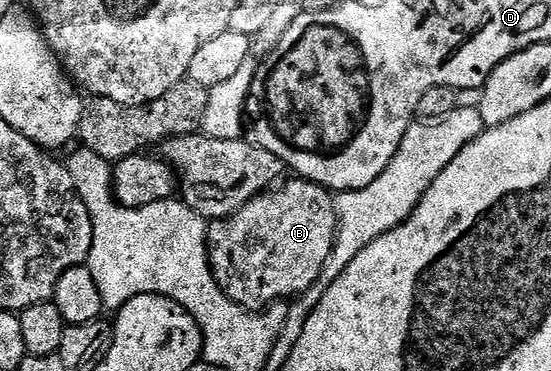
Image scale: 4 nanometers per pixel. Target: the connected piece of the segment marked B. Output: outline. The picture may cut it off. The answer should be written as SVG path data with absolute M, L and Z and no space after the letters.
M291 178L288 184L282 184L255 196L231 216L210 221L207 230L207 255L211 257L211 272L227 296L251 312L262 312L276 302L290 301L310 290L329 262L335 235L339 232L335 196L328 189L302 178Z

